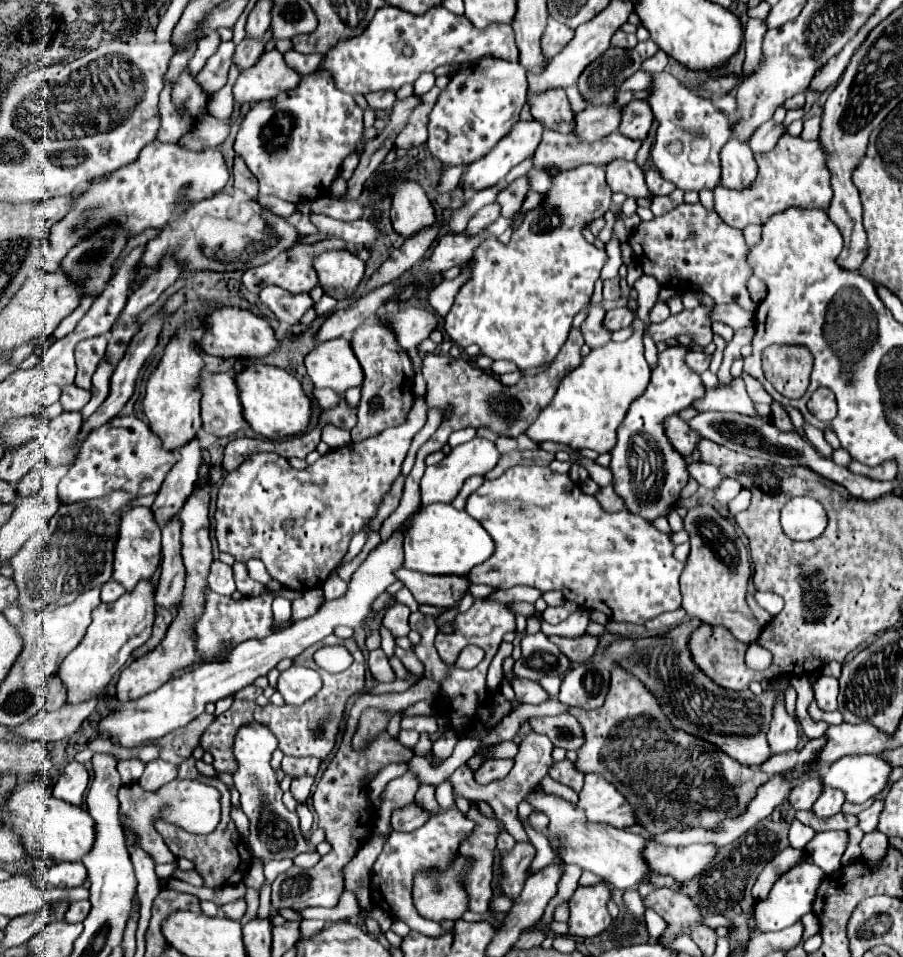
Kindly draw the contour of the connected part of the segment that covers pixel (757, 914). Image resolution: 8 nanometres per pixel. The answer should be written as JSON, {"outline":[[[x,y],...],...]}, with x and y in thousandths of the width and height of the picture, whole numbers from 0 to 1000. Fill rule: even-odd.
{"outline":[[[890,901],[890,903],[884,903],[877,909],[873,909],[866,917],[859,920],[859,924],[853,930],[850,938],[835,945],[835,963],[837,963],[837,970],[842,974],[859,974],[859,972],[877,968],[890,955],[899,953],[901,934],[904,934],[904,930],[906,930],[906,926],[908,926],[908,922],[910,922],[913,915],[915,913],[906,905],[901,905],[899,901]]]}

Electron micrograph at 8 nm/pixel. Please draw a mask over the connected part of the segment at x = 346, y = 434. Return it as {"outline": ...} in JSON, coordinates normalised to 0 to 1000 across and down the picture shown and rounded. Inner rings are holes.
{"outline":[[[362,444],[357,451],[355,460],[365,466],[365,468],[375,468],[388,464],[388,450],[373,447],[369,444]]]}

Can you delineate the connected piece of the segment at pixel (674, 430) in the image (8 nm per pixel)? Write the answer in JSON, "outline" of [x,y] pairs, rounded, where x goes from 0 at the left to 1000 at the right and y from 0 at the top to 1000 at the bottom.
{"outline":[[[742,435],[738,437],[738,441],[733,441],[733,445],[738,445],[738,458],[742,458],[746,470],[751,470],[755,476],[762,476],[769,472],[771,462],[775,460],[775,454],[764,449],[764,445],[755,437]]]}

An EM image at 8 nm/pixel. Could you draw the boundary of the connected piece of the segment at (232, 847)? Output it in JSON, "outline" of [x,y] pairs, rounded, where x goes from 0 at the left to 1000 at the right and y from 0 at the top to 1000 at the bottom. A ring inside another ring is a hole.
{"outline":[[[208,792],[204,798],[199,798],[199,815],[219,815],[219,817],[233,819],[239,825],[244,825],[244,830],[246,830],[246,836],[244,836],[246,838],[246,853],[244,853],[241,865],[235,871],[219,874],[219,871],[206,871],[206,867],[202,867],[197,863],[190,863],[186,859],[184,861],[177,859],[177,863],[173,863],[173,867],[179,871],[182,880],[186,882],[188,890],[195,892],[195,897],[208,897],[208,899],[215,901],[215,907],[226,917],[228,928],[248,928],[248,926],[257,926],[257,924],[268,922],[270,915],[272,915],[272,907],[277,905],[279,894],[272,886],[272,878],[264,871],[264,867],[259,863],[259,857],[255,855],[255,828],[252,828],[250,819],[239,815],[239,813],[224,811],[215,800],[215,792]]]}

